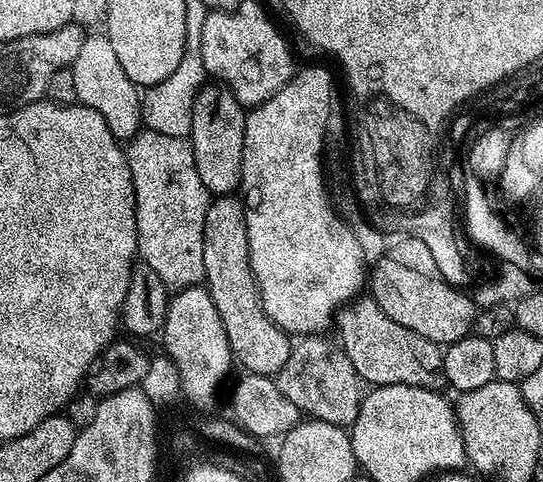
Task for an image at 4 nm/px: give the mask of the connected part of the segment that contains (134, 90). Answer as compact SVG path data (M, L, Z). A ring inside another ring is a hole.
M88 35L81 46L77 58L72 61L73 76L76 79L78 101L97 110L103 118L110 132L121 142L128 141L140 131L142 123L141 94L138 87L132 82L121 62L114 53L112 43L106 35Z

